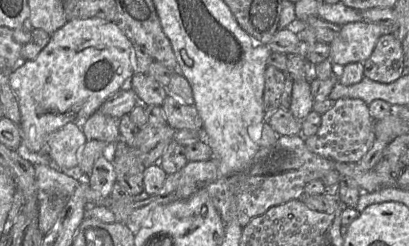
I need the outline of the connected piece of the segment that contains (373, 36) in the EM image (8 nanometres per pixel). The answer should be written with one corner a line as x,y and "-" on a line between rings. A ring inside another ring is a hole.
364,21
345,24
329,45
329,58
333,64
341,67
350,63
363,63
371,56
380,37
392,32
393,25

